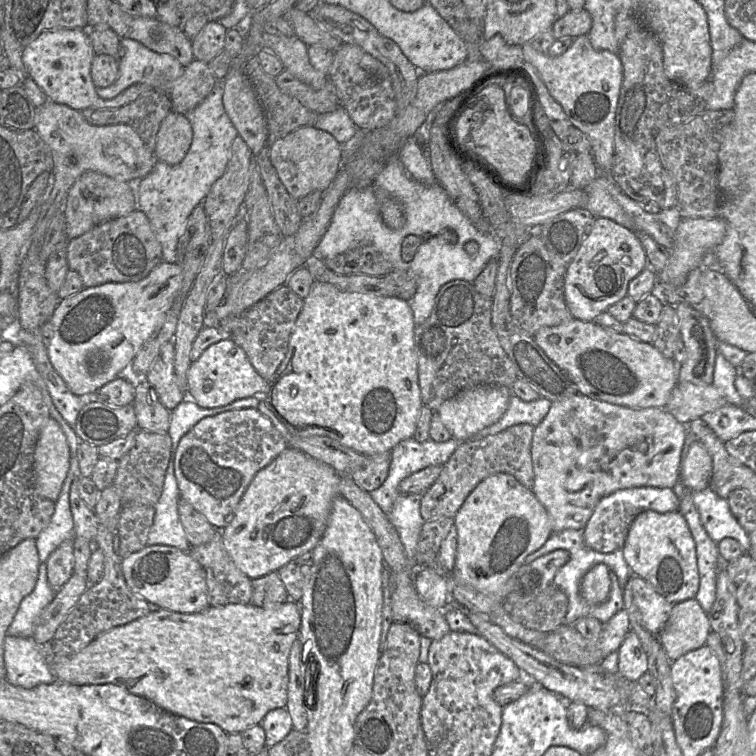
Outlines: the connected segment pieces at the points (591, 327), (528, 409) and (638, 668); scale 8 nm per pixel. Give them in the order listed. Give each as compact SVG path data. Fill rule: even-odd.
M575 318L558 326L540 328L534 341L560 369L564 370L575 384L578 394L629 408L664 408L674 386L679 382L679 364L664 357L651 343L645 343L624 333L617 333L595 322L583 322ZM557 335L559 342L551 344L549 337Z
M511 394L509 405L502 417L494 424L481 430L474 438L494 435L516 424L530 424L536 427L547 415L552 402L539 397L534 401L523 401Z
M632 630L627 633L617 652L618 674L623 678L636 682L648 671L648 655Z

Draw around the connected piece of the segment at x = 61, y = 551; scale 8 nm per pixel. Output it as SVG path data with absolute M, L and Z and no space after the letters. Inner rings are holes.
M74 538L62 542L48 557L47 578L50 586L58 591L74 573Z

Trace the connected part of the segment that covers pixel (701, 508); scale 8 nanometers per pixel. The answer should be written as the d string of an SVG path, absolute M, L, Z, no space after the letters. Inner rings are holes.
M710 487L692 492L692 498L708 536L715 543L725 537L734 538L747 553L750 539L730 511L727 499L718 496Z

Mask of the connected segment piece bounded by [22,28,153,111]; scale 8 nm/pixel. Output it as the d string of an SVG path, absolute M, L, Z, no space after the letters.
M55 28L43 31L22 49L22 62L27 76L34 80L48 100L64 104L74 110L86 108L118 108L136 100L144 92L153 89L147 83L128 87L112 99L98 96L91 78L91 66L95 56L87 30Z

